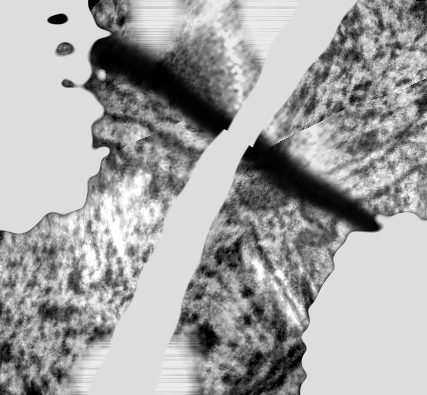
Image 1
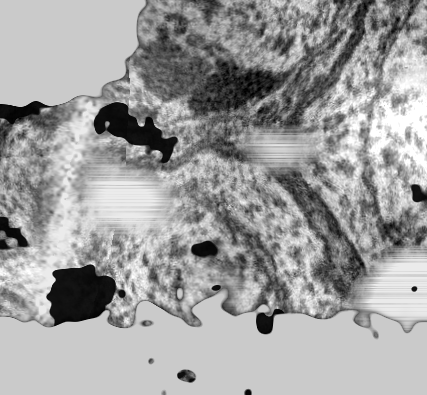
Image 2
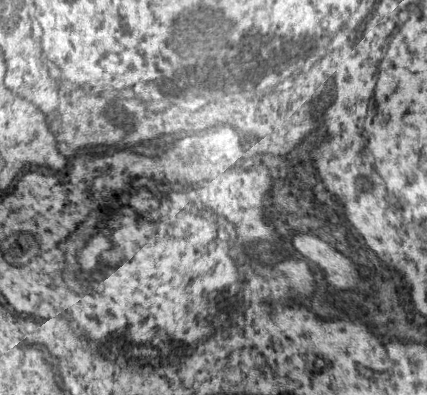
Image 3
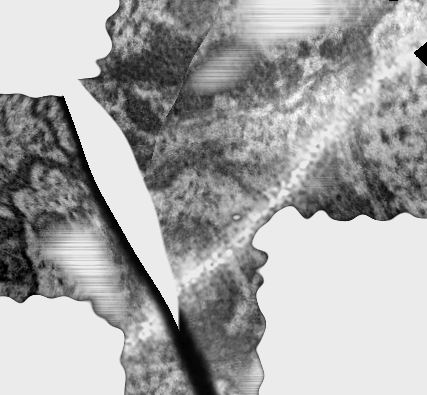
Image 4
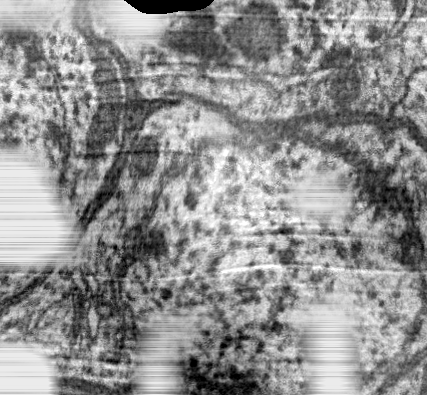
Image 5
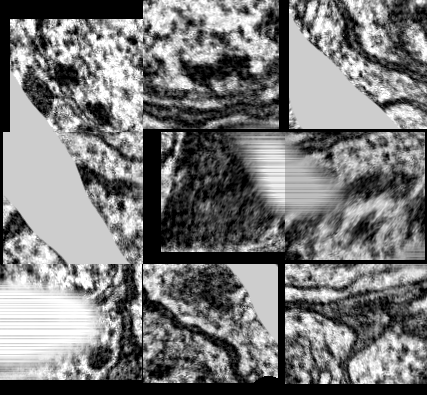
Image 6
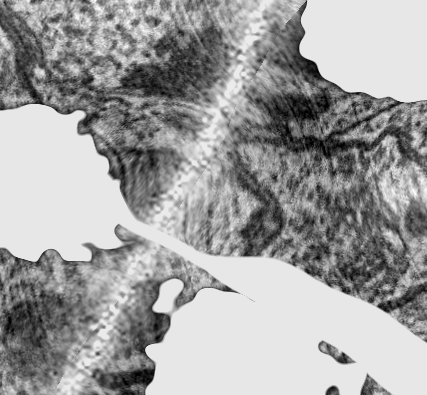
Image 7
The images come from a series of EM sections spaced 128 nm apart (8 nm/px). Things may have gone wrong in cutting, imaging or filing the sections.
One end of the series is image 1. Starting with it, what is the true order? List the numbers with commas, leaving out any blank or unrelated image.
1, 6, 7, 4, 3, 2, 5

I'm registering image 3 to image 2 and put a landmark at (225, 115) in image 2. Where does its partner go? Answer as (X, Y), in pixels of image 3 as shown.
(251, 79)

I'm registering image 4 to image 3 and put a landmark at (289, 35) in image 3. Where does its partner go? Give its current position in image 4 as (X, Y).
(271, 51)

